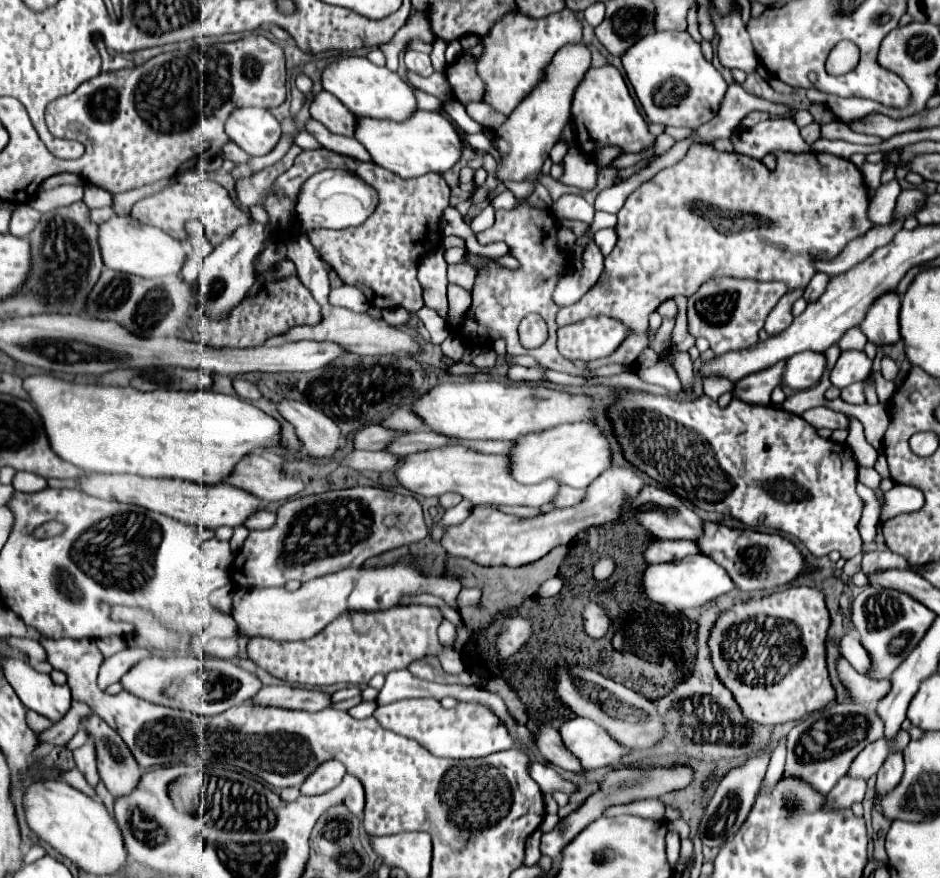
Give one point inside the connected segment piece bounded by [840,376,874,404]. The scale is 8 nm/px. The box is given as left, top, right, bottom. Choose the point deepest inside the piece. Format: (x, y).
(852, 394)

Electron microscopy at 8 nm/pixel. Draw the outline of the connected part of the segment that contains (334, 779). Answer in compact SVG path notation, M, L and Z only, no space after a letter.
M334 761L324 763L322 767L318 767L314 775L310 775L310 779L306 779L300 791L302 795L322 795L334 789L336 785L340 785L344 775L346 775L346 769L342 767L342 763L334 763Z

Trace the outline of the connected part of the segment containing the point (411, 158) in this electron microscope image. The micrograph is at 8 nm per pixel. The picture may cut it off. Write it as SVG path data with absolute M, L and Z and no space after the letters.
M420 109L410 119L406 119L406 123L394 123L386 119L358 119L356 139L366 147L376 165L404 179L420 177L426 173L442 175L462 159L464 149L464 143L448 117Z

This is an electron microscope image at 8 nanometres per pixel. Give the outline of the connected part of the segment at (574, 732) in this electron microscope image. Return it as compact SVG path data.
M574 717L562 723L560 735L566 747L580 759L580 763L584 763L586 769L614 769L630 753L630 749L620 745L604 727L584 717Z

